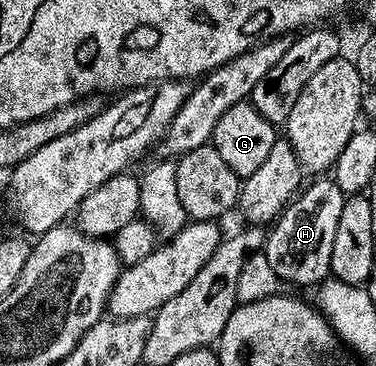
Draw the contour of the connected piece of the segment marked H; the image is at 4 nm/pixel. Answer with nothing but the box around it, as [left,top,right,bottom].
[264,175,347,287]

